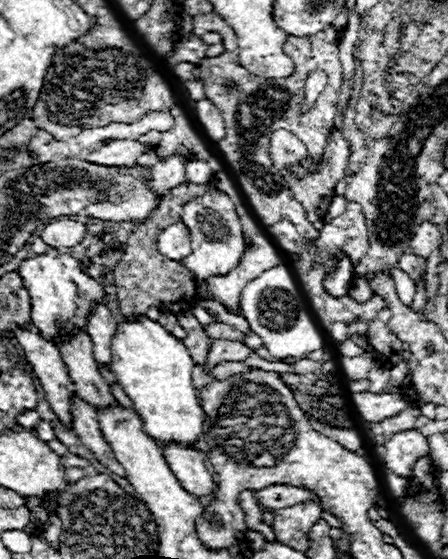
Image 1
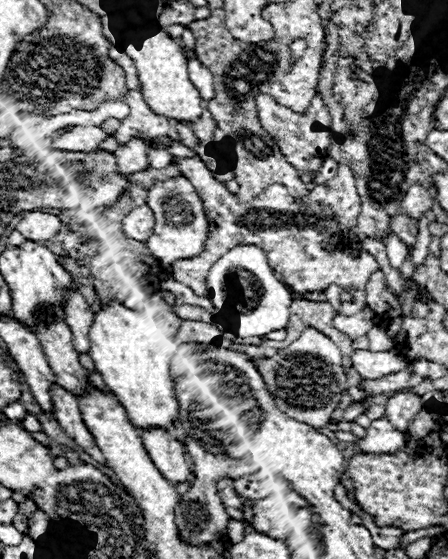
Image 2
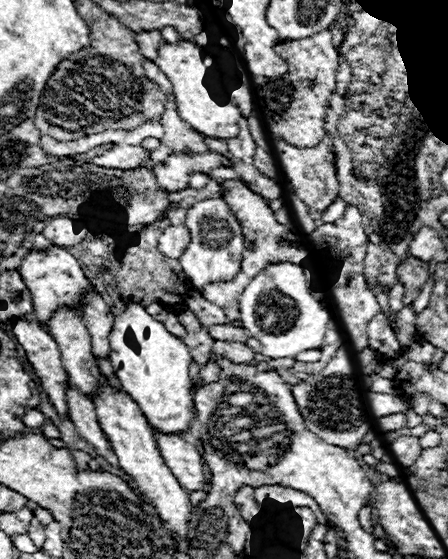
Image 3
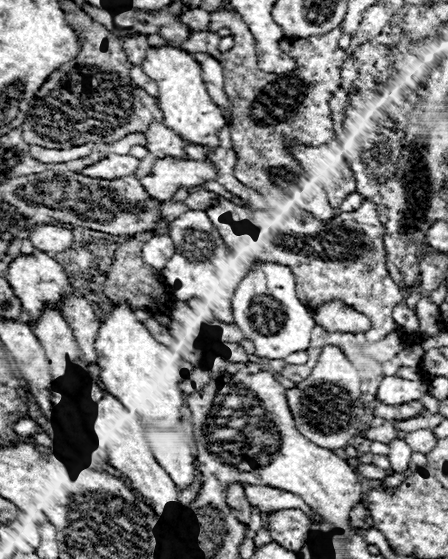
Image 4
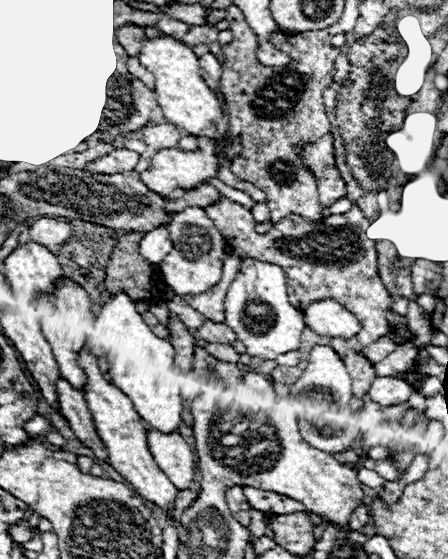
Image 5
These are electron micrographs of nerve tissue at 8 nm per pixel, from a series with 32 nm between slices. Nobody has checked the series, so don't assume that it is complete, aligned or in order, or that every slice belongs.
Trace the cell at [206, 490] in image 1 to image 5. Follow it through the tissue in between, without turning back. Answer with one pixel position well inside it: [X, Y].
[173, 453]

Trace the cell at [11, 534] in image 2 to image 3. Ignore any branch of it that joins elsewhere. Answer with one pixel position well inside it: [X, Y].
[22, 542]

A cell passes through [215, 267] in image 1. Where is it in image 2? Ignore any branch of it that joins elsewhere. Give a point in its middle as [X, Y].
[181, 222]

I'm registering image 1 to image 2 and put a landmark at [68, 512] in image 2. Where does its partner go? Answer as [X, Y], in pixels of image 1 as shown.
[81, 521]

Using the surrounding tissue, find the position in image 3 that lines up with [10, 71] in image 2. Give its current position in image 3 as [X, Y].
[47, 87]

